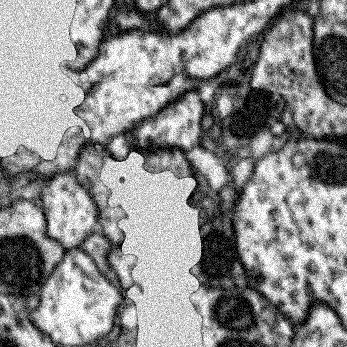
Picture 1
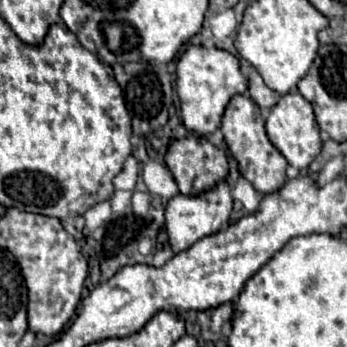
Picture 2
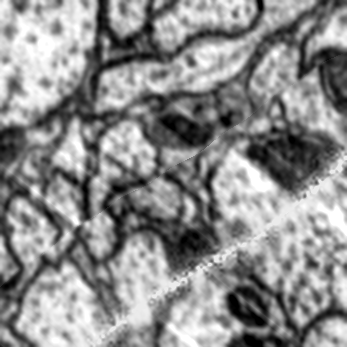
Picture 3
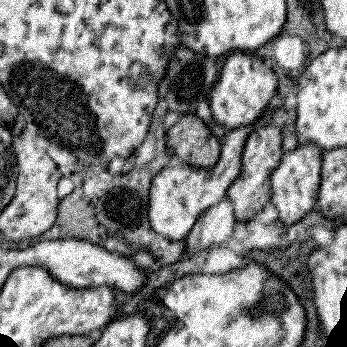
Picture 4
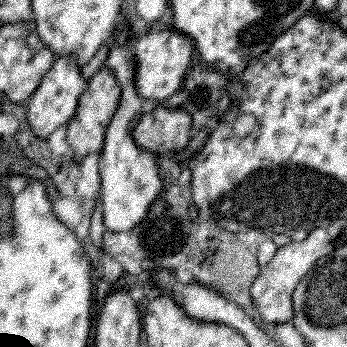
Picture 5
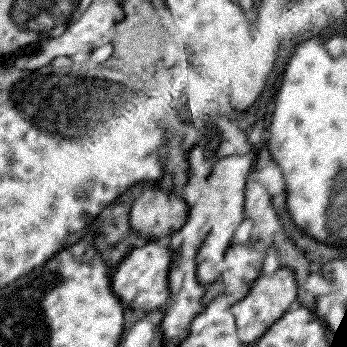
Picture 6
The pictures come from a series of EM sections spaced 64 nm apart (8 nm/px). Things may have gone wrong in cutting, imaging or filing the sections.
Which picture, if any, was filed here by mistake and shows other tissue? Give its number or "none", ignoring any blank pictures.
none

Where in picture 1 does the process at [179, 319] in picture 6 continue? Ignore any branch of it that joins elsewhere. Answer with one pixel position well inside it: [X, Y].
[180, 123]

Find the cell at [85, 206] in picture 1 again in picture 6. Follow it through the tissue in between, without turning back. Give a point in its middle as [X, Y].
[269, 297]

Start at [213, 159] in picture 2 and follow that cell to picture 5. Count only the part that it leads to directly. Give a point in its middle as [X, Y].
[162, 129]

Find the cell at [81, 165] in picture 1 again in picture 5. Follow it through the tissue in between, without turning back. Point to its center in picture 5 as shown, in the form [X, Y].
[98, 105]

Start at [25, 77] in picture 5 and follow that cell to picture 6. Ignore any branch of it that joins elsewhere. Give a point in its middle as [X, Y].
[295, 345]

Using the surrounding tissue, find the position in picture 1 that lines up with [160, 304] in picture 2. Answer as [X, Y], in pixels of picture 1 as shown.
[178, 42]

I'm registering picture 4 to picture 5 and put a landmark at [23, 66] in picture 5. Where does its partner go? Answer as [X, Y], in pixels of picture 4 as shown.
[344, 176]

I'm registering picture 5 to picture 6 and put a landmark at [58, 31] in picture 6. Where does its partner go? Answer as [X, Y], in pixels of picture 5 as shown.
[315, 262]

